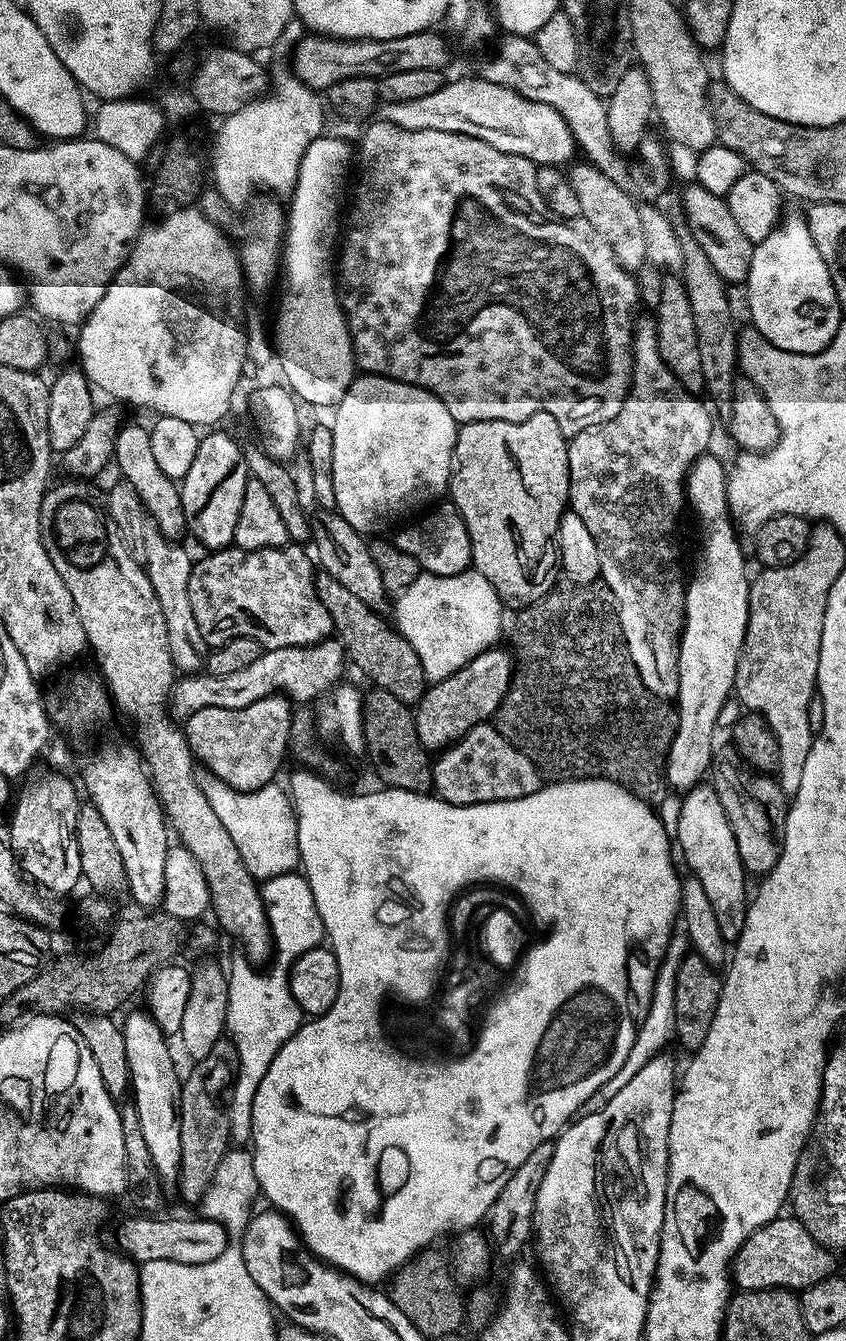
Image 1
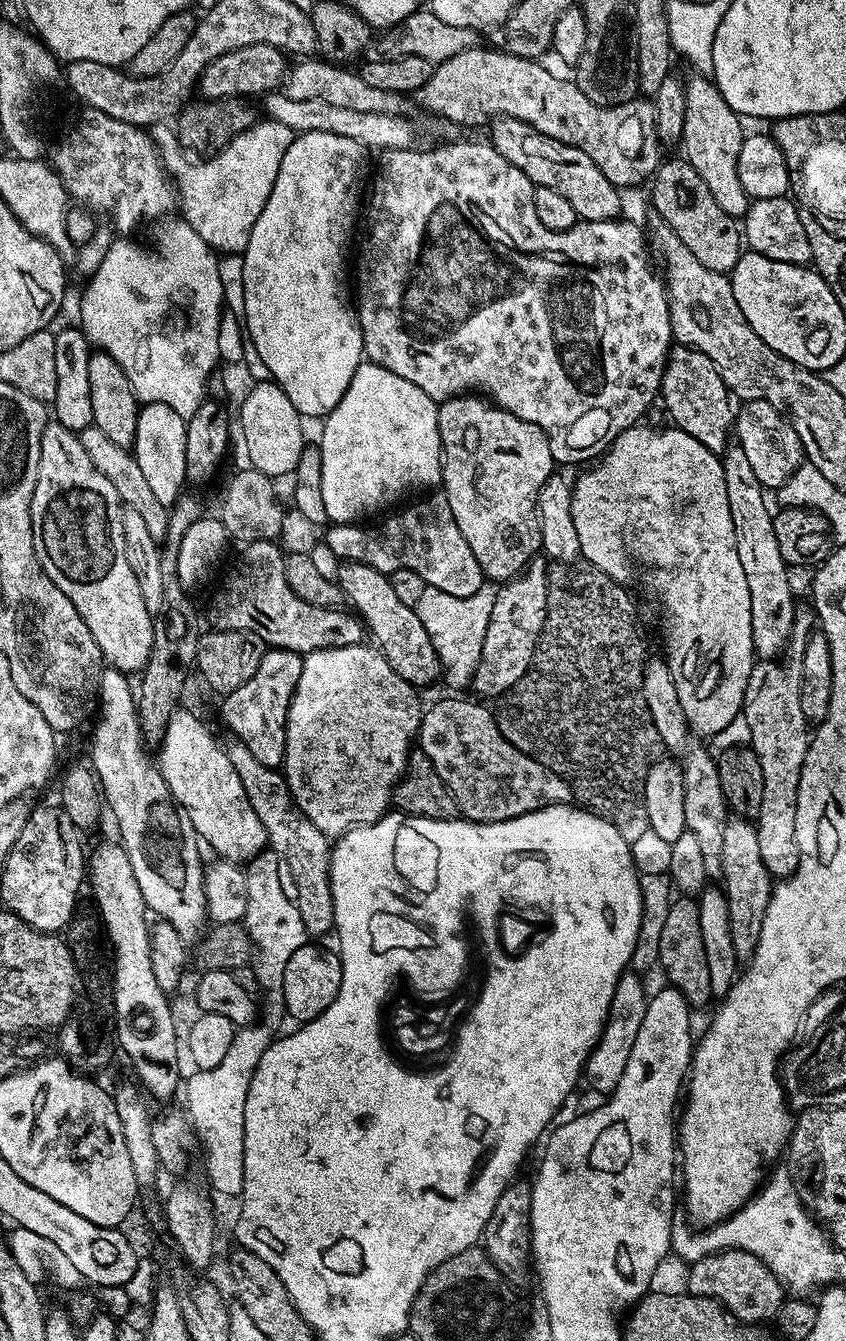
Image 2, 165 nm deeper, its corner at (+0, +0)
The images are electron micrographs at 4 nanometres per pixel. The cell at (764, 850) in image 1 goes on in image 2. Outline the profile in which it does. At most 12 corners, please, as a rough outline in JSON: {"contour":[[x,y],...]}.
{"contour":[[751,823],[724,840],[720,876],[736,959],[751,960],[773,873]]}

